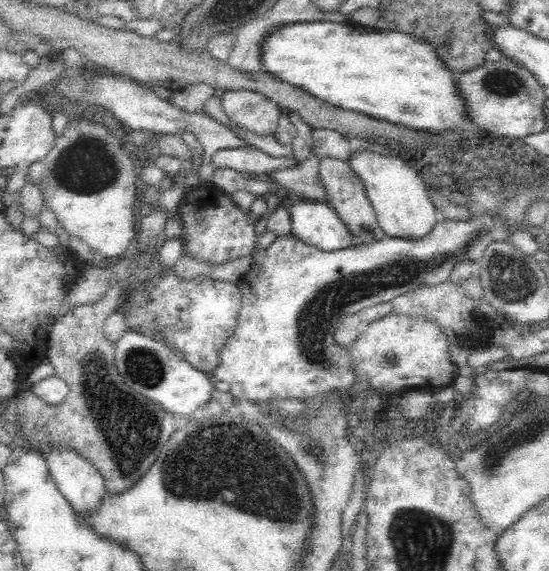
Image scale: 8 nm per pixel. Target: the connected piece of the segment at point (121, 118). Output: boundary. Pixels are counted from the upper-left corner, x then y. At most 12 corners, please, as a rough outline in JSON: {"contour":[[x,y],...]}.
{"contour":[[66,73],[60,97],[111,112],[126,129],[192,132],[203,147],[200,182],[214,156],[254,149],[204,113],[182,109],[141,82]]}

